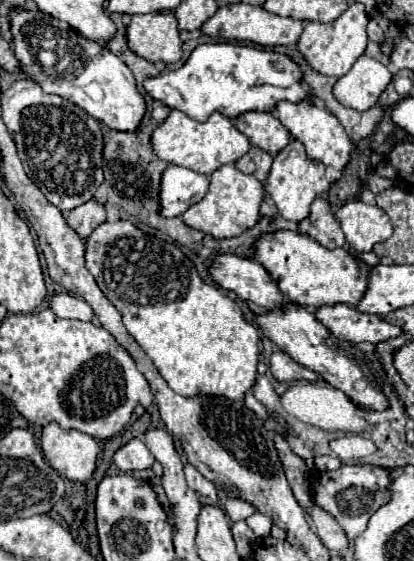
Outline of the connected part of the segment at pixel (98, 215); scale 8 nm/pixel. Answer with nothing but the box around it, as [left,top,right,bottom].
[66,199,106,239]

